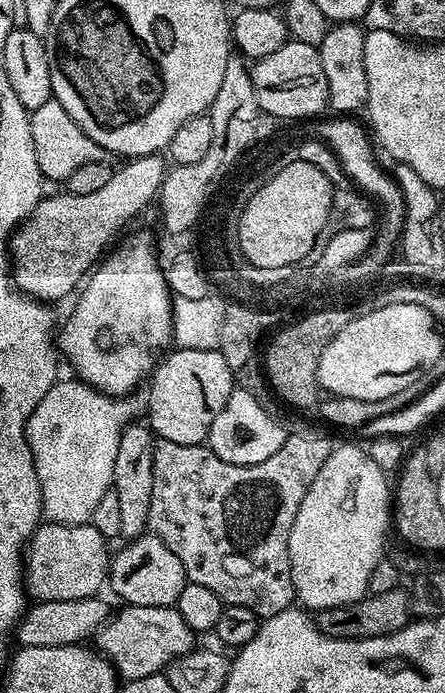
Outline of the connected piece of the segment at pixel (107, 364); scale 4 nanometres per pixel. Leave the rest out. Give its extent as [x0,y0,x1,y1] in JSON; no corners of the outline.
[58,232,174,396]

